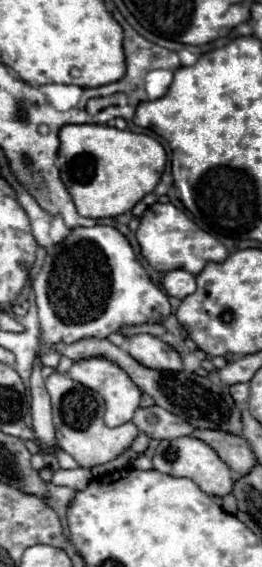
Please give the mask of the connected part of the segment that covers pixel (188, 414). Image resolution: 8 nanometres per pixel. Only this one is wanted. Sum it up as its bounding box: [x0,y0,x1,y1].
[52,338,242,434]

